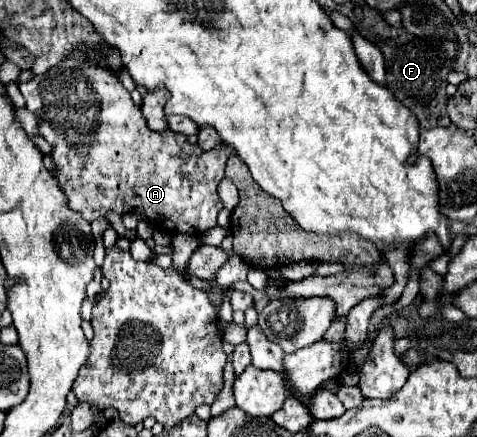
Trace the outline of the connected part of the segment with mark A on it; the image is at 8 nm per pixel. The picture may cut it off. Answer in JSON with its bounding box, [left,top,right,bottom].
[20,59,232,235]

